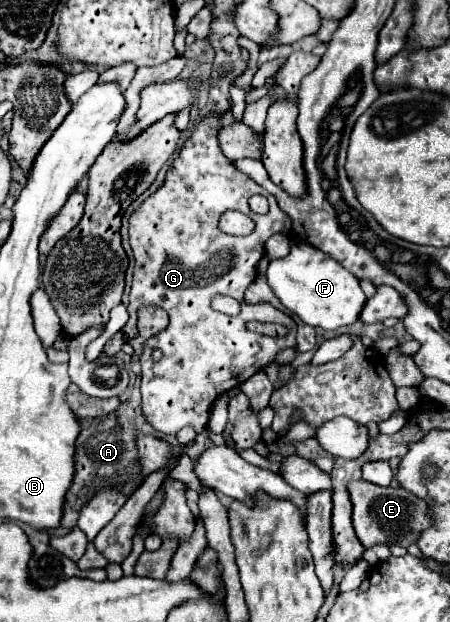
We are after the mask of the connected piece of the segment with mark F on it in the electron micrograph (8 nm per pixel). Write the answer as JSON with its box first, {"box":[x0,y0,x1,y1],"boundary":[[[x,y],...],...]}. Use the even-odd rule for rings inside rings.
{"box":[266,243,366,331],"boundary":[[[292,243],[290,253],[284,259],[270,261],[266,279],[282,305],[312,327],[334,331],[352,325],[358,321],[362,305],[366,303],[366,295],[362,293],[358,279],[310,243]]]}

